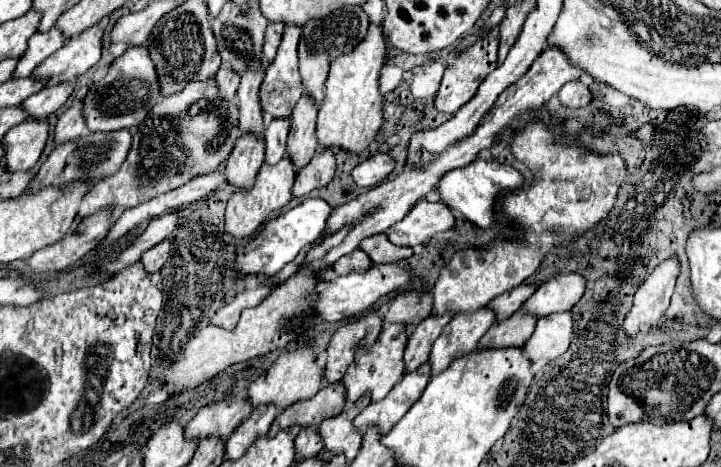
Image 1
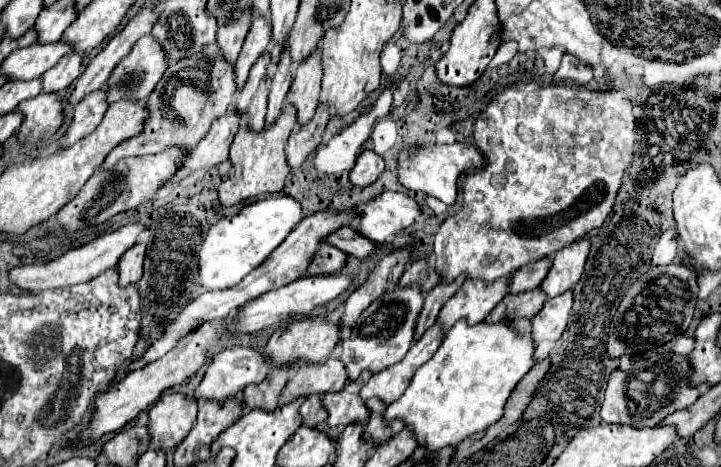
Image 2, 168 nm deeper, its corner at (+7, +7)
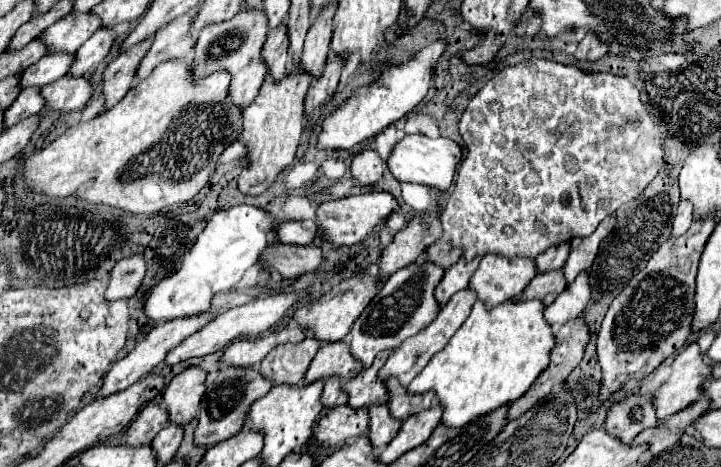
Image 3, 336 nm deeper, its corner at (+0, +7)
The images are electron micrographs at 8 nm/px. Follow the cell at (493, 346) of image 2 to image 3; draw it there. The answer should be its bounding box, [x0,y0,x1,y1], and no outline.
[407,300,555,428]

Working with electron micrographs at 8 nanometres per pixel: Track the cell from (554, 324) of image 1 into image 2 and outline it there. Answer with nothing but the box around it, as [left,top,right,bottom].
[532,290,572,342]

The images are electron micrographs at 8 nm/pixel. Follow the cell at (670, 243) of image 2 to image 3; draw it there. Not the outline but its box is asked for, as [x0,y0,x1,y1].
[671,200,693,238]

